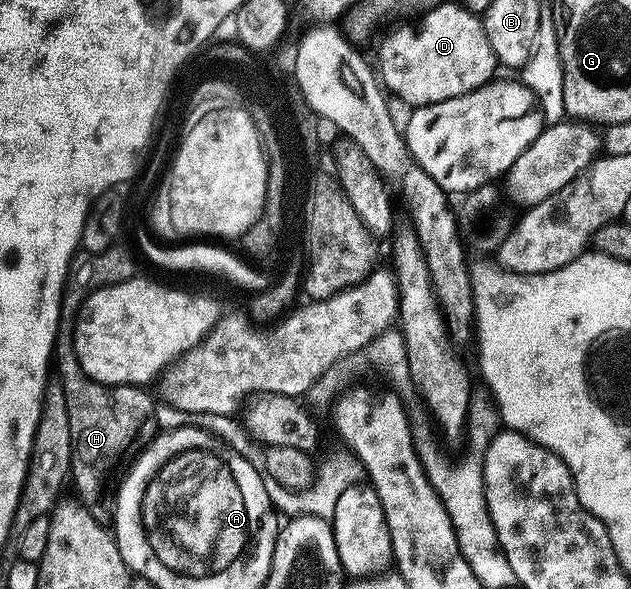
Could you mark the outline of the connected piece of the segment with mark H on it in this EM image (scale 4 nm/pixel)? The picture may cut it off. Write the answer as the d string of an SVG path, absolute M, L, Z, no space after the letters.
M115 244L108 247L104 252L83 257L83 262L80 263L81 261L79 261L71 269L68 275L68 292L62 295L62 311L58 317L58 334L54 337L52 358L56 363L56 381L62 385L64 404L68 408L68 428L72 431L72 460L70 461L69 481L72 486L74 482L74 486L78 489L78 494L82 498L98 498L101 496L102 489L106 486L106 477L118 466L118 457L133 444L138 430L144 429L148 424L151 425L156 405L155 399L150 399L149 389L137 386L111 388L103 384L103 382L92 380L84 372L84 368L76 356L74 326L78 323L78 315L82 313L86 295L91 294L93 290L100 289L101 286L115 286L135 277L134 258L128 251L121 250L120 247L121 245Z

